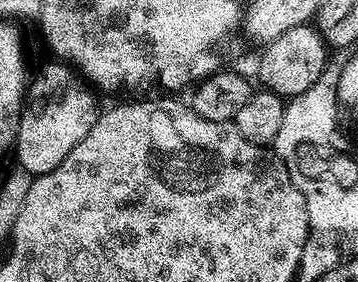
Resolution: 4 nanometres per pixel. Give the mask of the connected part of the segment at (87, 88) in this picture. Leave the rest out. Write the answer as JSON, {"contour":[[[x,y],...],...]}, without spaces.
{"contour":[[[53,63],[44,65],[38,77],[29,81],[22,117],[18,123],[16,164],[30,173],[31,177],[56,170],[56,166],[60,166],[60,162],[72,154],[72,146],[76,146],[76,142],[80,142],[80,138],[92,130],[100,115],[99,97],[92,91],[91,85],[69,64]]]}

